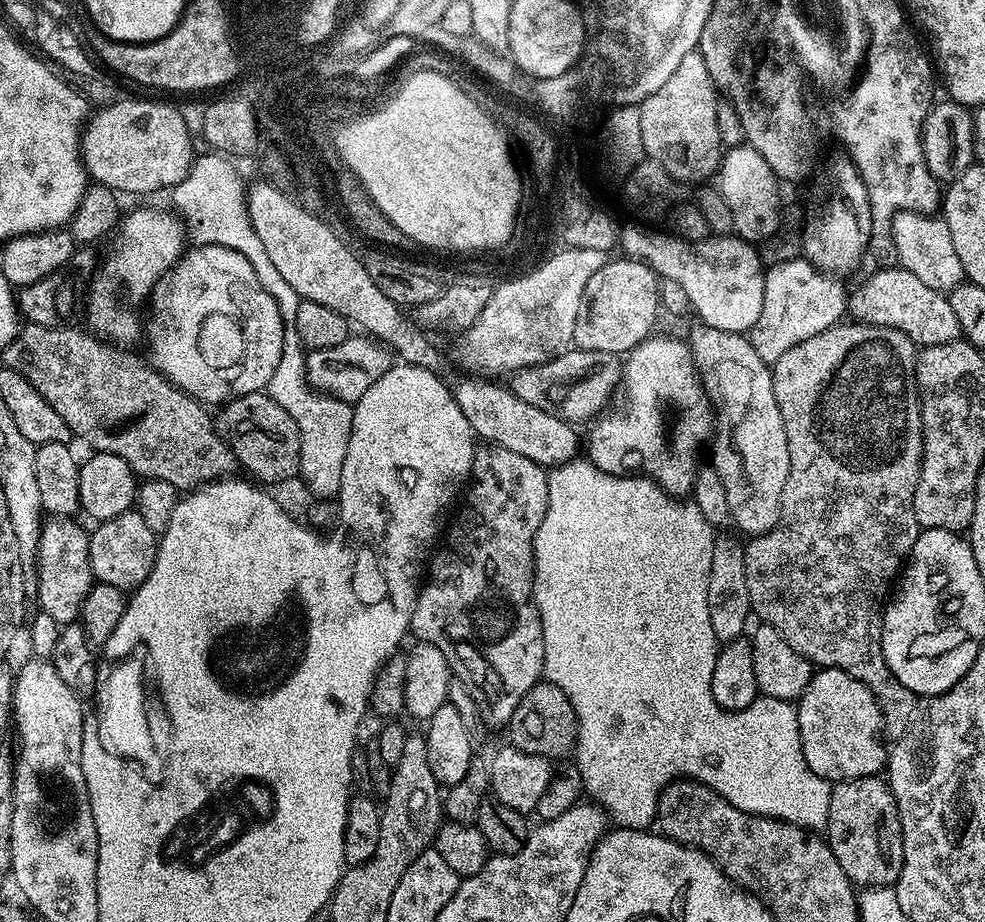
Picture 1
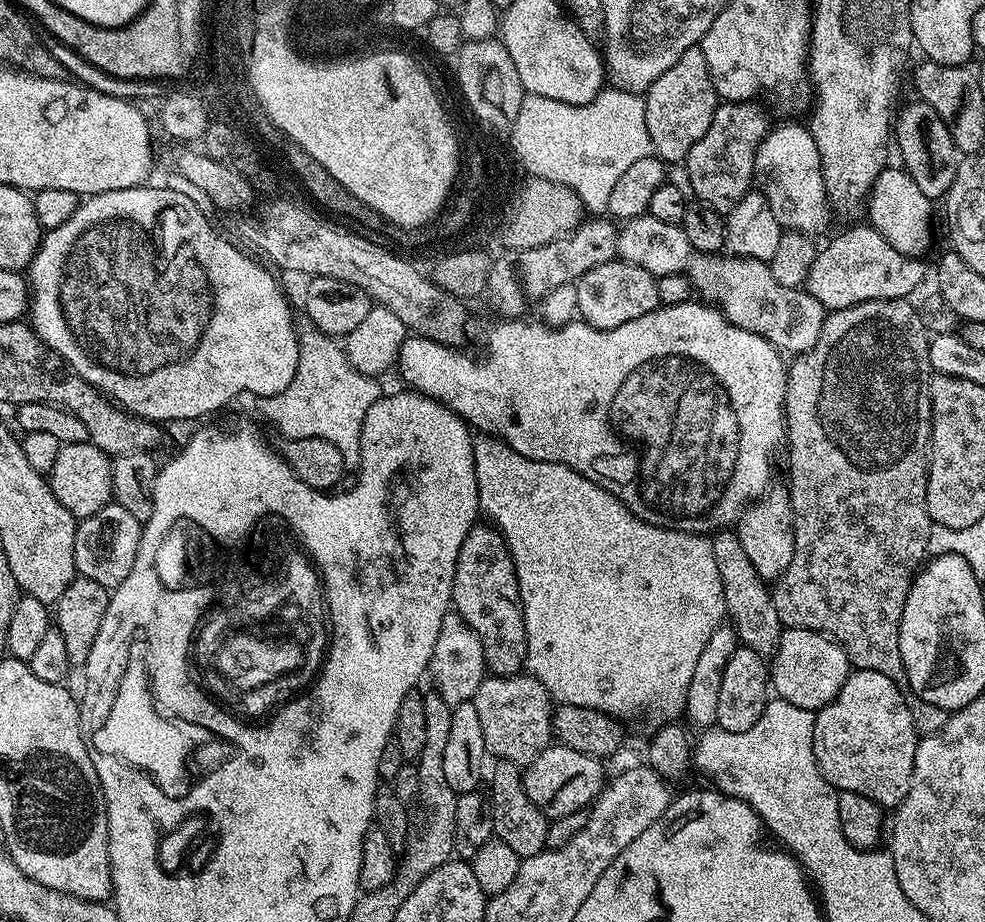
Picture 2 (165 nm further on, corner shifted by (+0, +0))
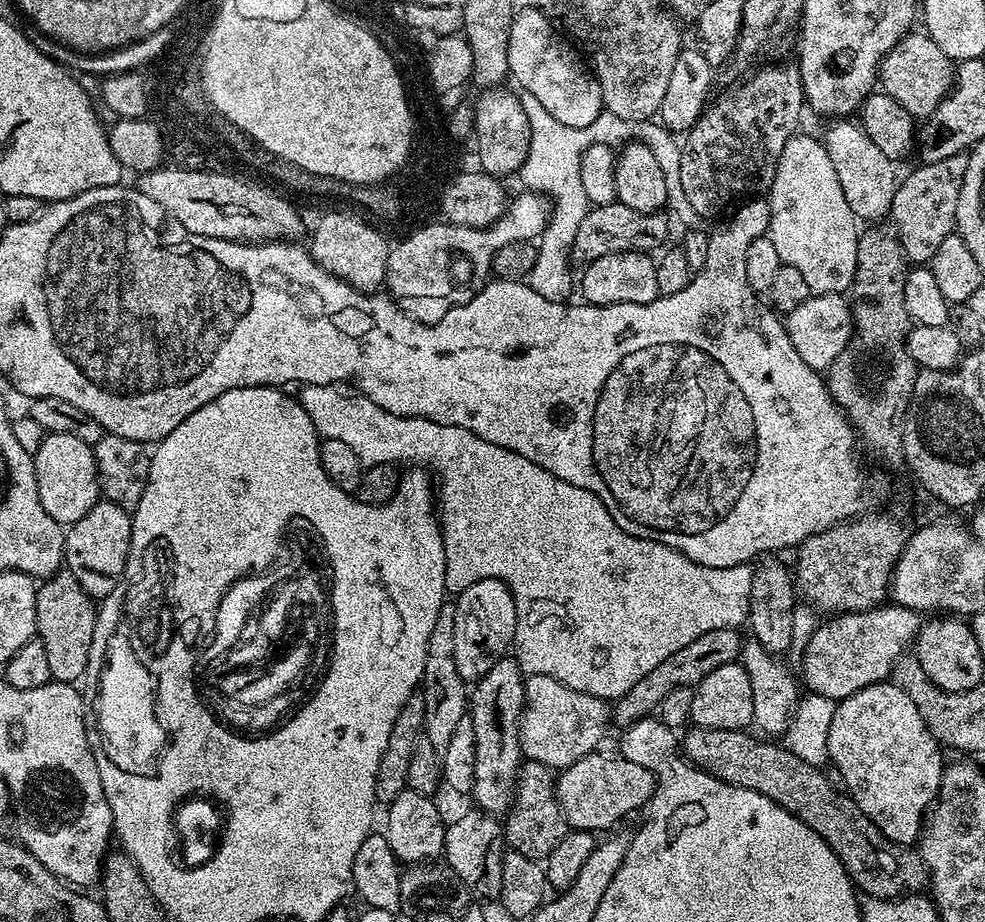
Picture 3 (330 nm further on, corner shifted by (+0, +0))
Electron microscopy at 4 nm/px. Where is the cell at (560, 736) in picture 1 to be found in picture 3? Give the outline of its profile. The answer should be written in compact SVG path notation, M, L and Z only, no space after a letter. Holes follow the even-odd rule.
M723 628L722 630L710 630L710 634L702 634L702 638L694 638L690 646L682 646L678 654L670 654L666 662L656 664L642 682L638 682L626 695L619 697L615 701L616 720L620 726L627 726L638 722L642 718L653 715L659 709L662 698L670 694L670 690L675 688L692 688L706 674L711 674L713 670L718 670L718 666L737 663L740 659L740 649L742 647L741 633L735 628Z

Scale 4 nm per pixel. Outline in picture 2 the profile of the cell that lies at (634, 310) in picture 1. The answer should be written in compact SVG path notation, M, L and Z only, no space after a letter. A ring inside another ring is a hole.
M619 258L594 266L594 270L587 272L574 285L579 319L598 330L614 330L614 326L634 322L634 318L642 318L642 314L650 314L661 307L656 283L657 277L642 270L642 266L634 266Z

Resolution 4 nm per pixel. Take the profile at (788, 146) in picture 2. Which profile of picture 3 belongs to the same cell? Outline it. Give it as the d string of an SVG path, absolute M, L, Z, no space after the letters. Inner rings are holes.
M798 132L788 140L767 201L771 208L768 235L777 248L780 263L801 271L809 291L815 295L849 291L856 277L860 228L821 139Z

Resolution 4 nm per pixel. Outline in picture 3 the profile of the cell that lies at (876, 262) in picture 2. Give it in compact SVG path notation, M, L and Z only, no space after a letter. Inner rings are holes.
M963 152L942 162L921 163L908 177L896 185L896 199L890 213L896 219L895 235L900 241L905 261L916 266L927 265L934 258L938 246L947 236L953 235L958 210L958 194L962 194L962 182L966 178L967 155Z

